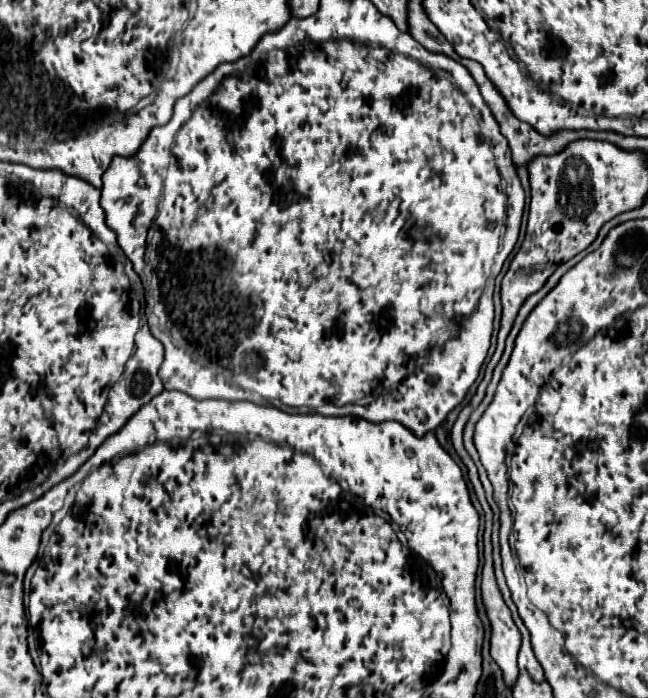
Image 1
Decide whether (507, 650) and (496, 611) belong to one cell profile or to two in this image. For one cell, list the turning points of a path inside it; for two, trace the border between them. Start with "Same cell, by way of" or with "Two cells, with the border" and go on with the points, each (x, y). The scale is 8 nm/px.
Same cell, by way of (497, 636)

